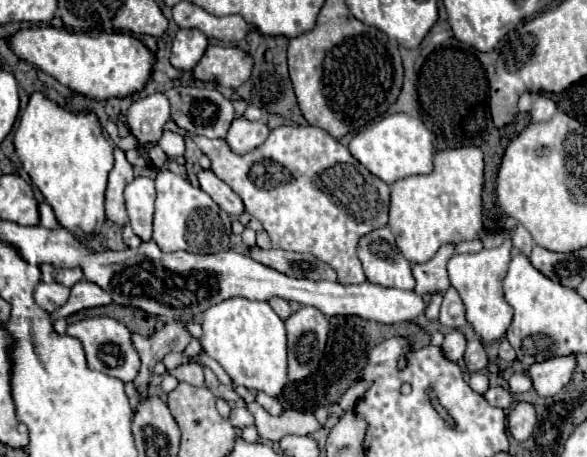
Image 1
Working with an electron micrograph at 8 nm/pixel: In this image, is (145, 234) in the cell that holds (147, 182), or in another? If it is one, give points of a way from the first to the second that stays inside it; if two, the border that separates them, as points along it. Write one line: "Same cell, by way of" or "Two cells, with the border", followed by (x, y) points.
Same cell, by way of (143, 201)

